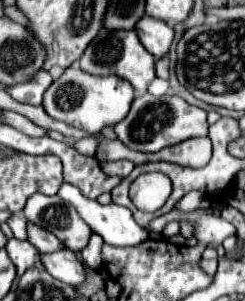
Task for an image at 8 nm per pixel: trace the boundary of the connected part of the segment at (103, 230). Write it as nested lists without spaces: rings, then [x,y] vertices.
[[[63,183],[57,195],[73,203],[81,219],[91,227],[91,231],[101,235],[103,241],[109,245],[131,247],[131,245],[143,243],[149,237],[149,233],[135,223],[131,211],[121,205],[115,205],[115,203],[101,205],[97,201],[91,201],[83,197],[81,191],[71,183]]]

